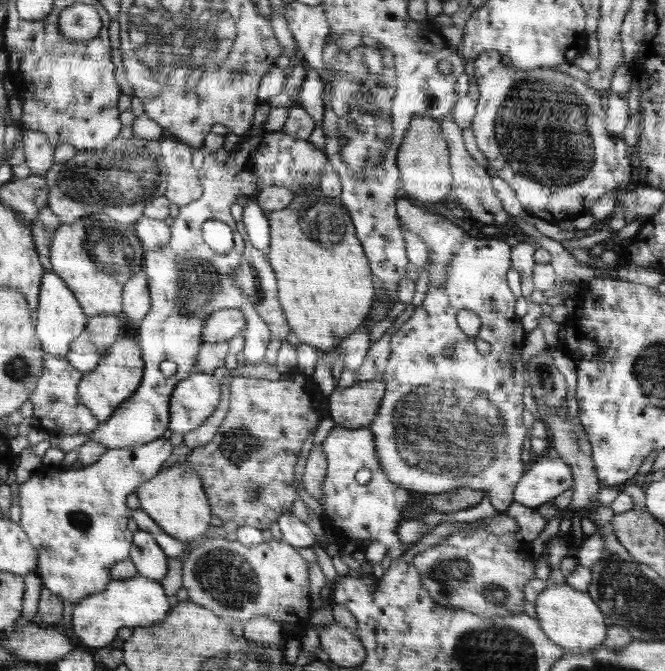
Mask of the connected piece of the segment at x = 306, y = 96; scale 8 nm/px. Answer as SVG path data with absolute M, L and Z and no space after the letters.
M309 69L296 96L296 105L302 107L312 117L315 124L321 124L324 118L323 92L326 90L323 79L314 69Z

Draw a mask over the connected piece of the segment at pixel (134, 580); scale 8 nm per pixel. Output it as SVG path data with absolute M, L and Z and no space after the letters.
M139 574L129 579L113 580L104 592L90 595L88 599L77 603L74 630L82 643L102 648L119 638L122 628L150 626L164 620L172 611L173 603L173 599L165 592L165 587L150 577Z

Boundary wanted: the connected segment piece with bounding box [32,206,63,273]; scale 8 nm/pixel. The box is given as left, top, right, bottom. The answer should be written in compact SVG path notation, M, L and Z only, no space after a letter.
M49 206L44 208L36 222L32 225L32 234L34 234L34 244L40 254L42 266L46 273L53 272L52 262L52 243L56 231L63 225L60 216Z

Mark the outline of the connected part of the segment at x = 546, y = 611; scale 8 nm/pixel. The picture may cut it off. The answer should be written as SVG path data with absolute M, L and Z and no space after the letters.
M548 583L546 590L538 594L536 616L546 636L572 654L588 654L597 650L605 642L608 634L605 614L588 592L580 592L568 584Z

